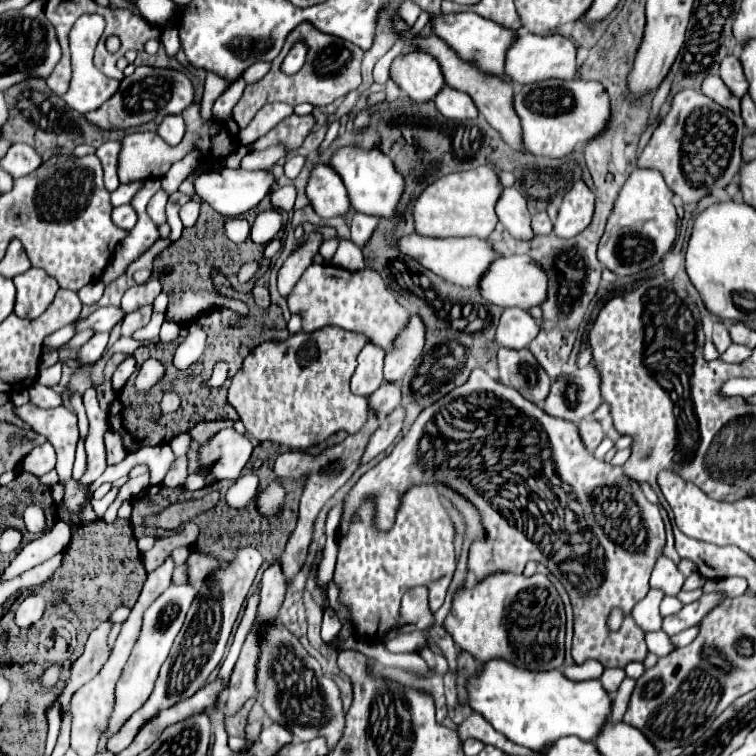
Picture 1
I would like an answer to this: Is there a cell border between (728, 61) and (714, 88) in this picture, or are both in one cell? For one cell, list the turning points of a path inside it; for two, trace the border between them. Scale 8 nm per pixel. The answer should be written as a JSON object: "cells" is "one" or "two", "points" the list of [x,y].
{"cells":"two","points":[[718,73],[725,86],[733,93],[733,96],[740,99]]}

